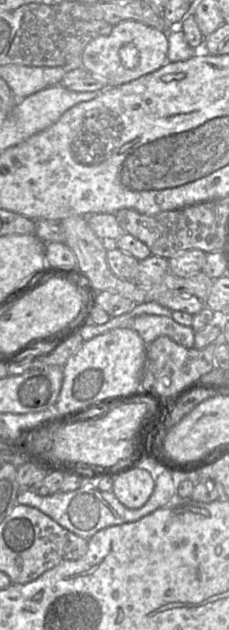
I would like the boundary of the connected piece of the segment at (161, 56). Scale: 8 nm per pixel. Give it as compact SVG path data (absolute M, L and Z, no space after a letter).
M126 20L113 26L107 36L99 36L84 48L82 68L94 77L106 80L106 86L117 87L152 73L168 60L168 32L160 31L142 22Z

